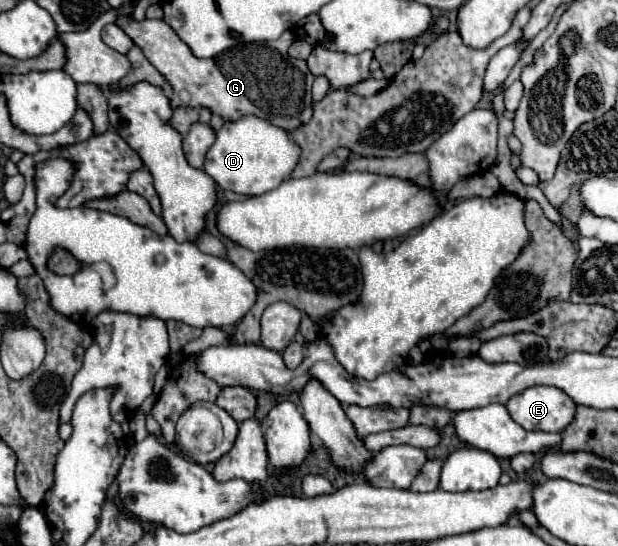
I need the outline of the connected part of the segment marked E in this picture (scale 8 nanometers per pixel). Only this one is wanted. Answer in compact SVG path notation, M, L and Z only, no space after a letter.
M529 387L513 395L505 407L523 429L547 433L561 433L575 413L575 401L557 387Z

